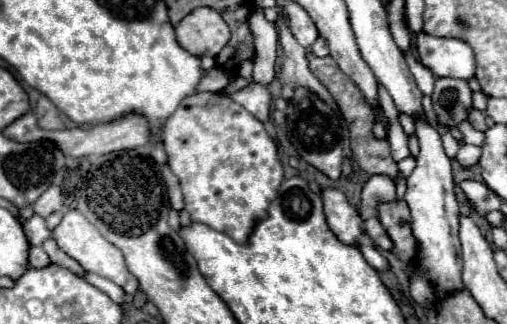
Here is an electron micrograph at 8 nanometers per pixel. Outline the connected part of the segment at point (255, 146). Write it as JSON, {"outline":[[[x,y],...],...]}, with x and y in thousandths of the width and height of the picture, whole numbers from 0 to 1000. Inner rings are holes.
{"outline":[[[381,287],[365,299],[349,343],[325,373],[321,448],[329,503],[353,552],[365,645],[377,676],[448,719],[467,750],[487,750],[499,694],[527,664],[527,639],[542,614],[558,559],[558,509],[546,478],[546,448],[523,404],[519,380],[440,287]]]}

